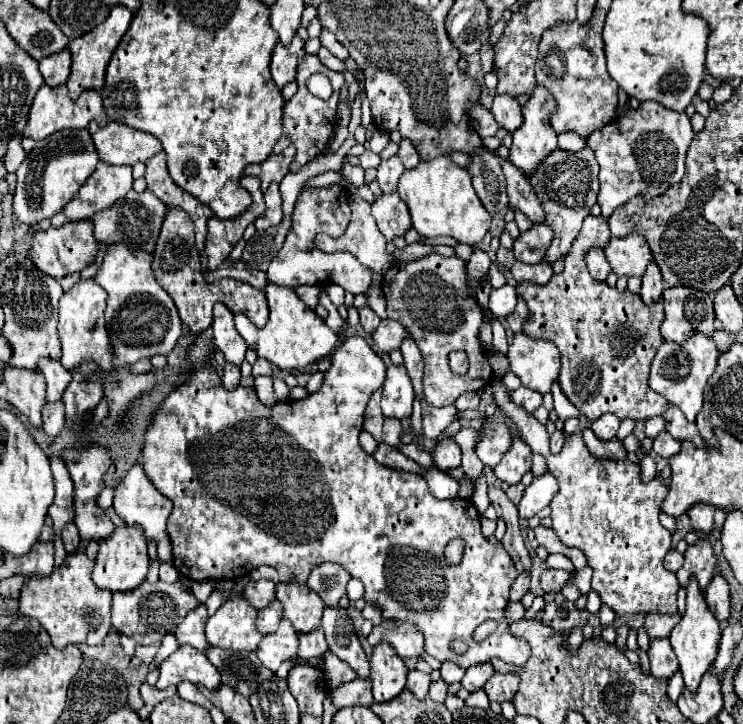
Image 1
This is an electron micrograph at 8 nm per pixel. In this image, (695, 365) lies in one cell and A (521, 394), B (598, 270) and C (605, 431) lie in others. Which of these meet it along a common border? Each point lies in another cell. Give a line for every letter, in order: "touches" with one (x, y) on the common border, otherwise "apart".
A: apart
B: apart
C: apart

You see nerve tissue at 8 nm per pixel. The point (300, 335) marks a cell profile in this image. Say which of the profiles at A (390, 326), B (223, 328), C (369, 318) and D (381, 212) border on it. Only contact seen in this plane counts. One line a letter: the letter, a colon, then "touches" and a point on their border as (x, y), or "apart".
A: apart
B: touches (239, 333)
C: apart
D: apart

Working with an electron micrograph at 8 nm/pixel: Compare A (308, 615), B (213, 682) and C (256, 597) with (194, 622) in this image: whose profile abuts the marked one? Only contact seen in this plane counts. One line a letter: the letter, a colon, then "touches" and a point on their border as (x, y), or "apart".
A: apart
B: touches (193, 647)
C: apart

